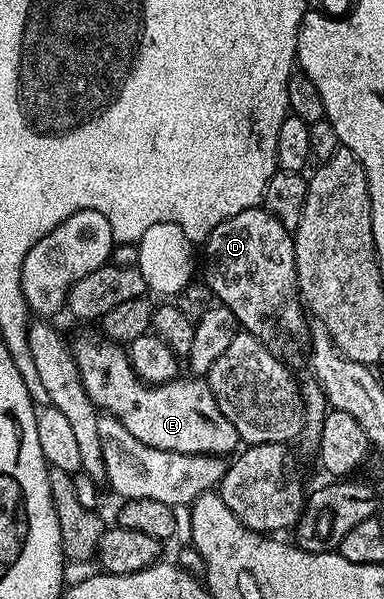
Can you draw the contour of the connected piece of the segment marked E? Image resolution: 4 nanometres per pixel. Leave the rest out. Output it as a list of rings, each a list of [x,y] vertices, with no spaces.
[[[96,330],[72,336],[71,346],[87,397],[104,414],[117,418],[127,433],[139,437],[145,445],[175,453],[222,457],[232,456],[238,450],[235,425],[219,413],[219,405],[204,378],[178,377],[169,383],[143,383],[131,369],[128,350]]]

